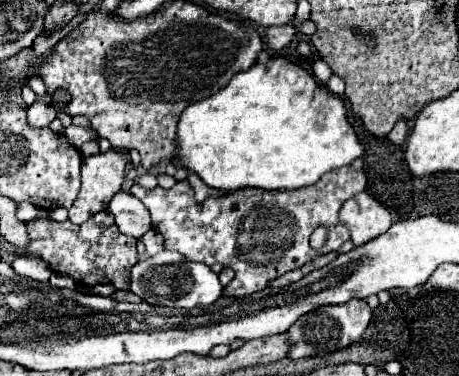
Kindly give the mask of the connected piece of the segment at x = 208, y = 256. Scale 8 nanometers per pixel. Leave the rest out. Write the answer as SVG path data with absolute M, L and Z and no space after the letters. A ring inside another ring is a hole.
M343 166L323 174L323 178L319 178L315 184L291 192L243 188L197 202L191 184L177 182L169 190L159 186L145 190L139 184L133 184L131 194L137 196L151 212L153 228L163 234L167 250L181 252L189 262L219 262L231 268L235 278L225 288L225 296L239 298L265 290L269 282L281 274L297 270L321 254L339 250L341 244L349 240L349 230L337 222L339 208L345 200L361 192L365 184L367 180L363 172L357 172L351 166ZM317 226L331 228L331 234L319 252L311 250L309 246L309 236Z

